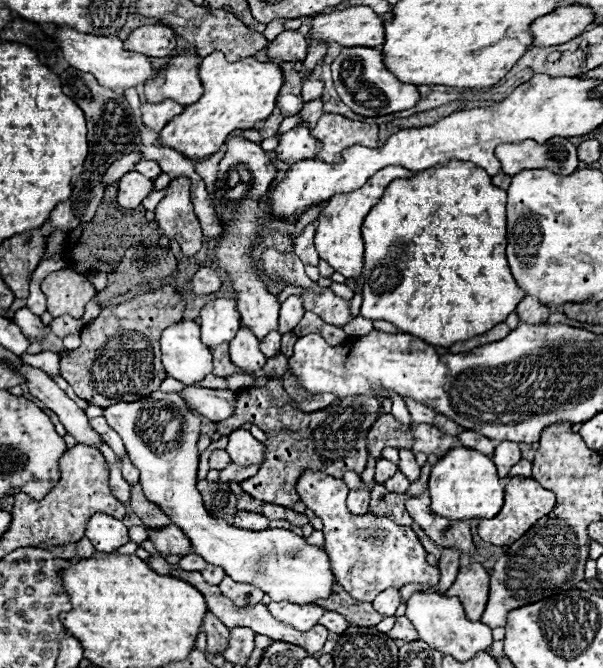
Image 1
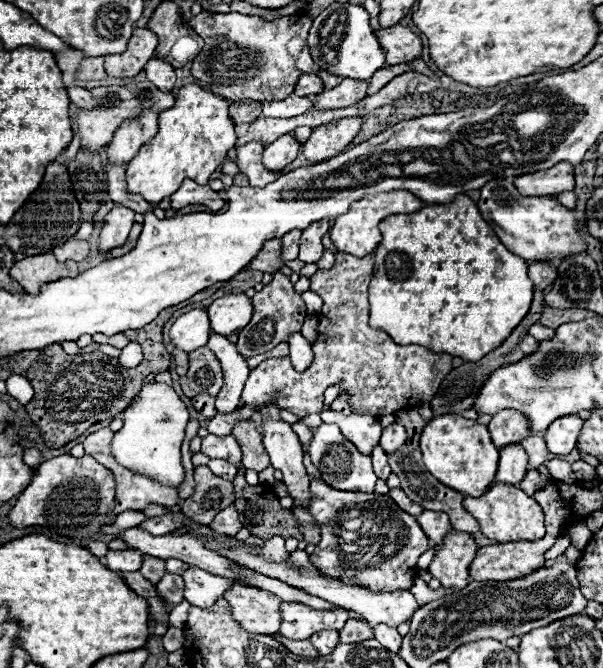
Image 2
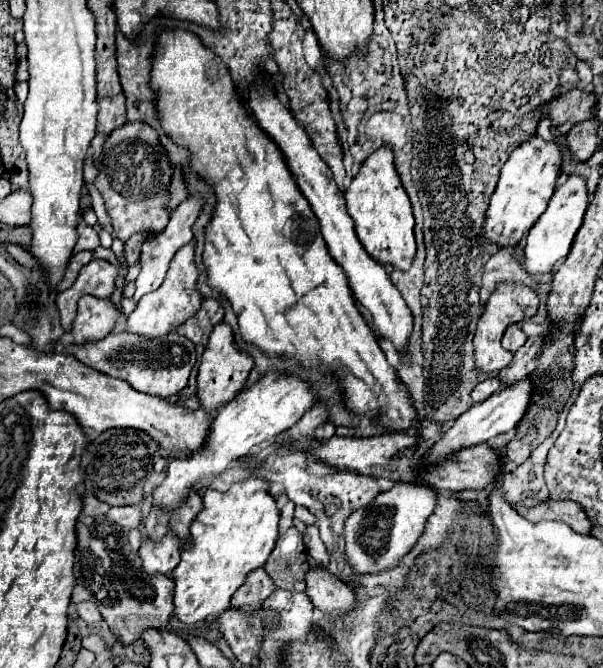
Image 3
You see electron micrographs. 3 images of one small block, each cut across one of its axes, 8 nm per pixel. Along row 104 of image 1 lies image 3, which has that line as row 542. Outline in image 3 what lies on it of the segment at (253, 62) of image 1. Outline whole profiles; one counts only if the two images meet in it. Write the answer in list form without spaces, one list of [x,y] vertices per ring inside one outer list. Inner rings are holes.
[[[248,478],[226,494],[206,490],[202,502],[204,508],[190,528],[190,546],[182,550],[182,560],[172,570],[174,616],[184,624],[228,610],[232,594],[244,584],[248,572],[266,564],[278,536],[280,512],[276,500],[266,492],[266,480]]]

